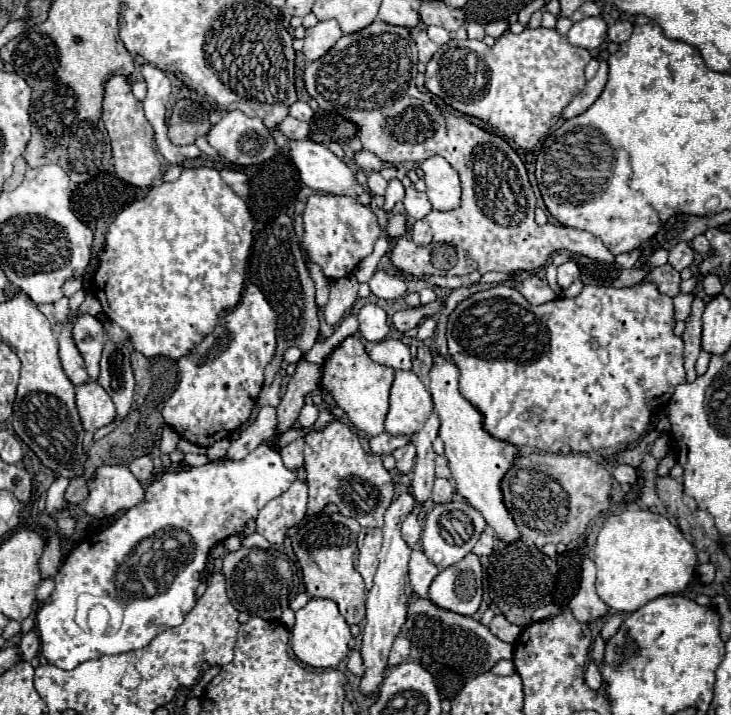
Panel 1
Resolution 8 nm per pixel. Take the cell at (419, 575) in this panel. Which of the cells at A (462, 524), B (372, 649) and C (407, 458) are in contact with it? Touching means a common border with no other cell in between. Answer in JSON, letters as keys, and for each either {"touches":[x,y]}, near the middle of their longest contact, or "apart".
{"A":{"touches":[429,559]},"B":{"touches":[407,568]},"C":"apart"}

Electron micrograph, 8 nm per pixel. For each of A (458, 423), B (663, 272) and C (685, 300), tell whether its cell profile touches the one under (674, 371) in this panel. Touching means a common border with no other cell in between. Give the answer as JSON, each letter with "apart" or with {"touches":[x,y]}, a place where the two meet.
{"A":{"touches":[478,408]},"B":{"touches":[658,288]},"C":{"touches":[674,310]}}

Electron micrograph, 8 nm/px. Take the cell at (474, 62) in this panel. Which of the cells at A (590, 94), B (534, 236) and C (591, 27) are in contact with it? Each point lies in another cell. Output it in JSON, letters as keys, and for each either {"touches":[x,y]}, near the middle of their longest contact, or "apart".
{"A":{"touches":[572,99]},"B":{"touches":[500,135]},"C":{"touches":[577,45]}}

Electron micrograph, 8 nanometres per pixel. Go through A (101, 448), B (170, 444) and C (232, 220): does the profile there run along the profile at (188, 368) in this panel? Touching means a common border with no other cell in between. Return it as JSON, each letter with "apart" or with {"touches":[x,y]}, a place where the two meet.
{"A":{"touches":[172,393]},"B":{"touches":[173,430]},"C":{"touches":[216,324]}}

